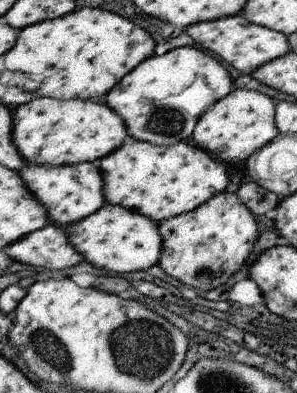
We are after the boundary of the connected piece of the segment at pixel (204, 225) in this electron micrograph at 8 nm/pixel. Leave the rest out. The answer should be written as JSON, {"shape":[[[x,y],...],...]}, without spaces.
{"shape":[[[222,192],[194,211],[159,222],[163,251],[157,265],[190,287],[214,289],[228,281],[250,257],[259,236],[255,217],[235,193]]]}

